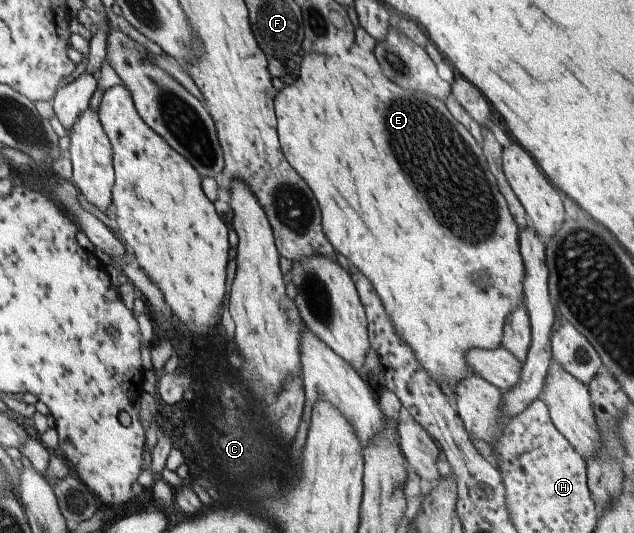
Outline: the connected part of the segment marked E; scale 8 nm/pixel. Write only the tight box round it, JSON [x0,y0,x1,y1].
[274,44,526,390]

